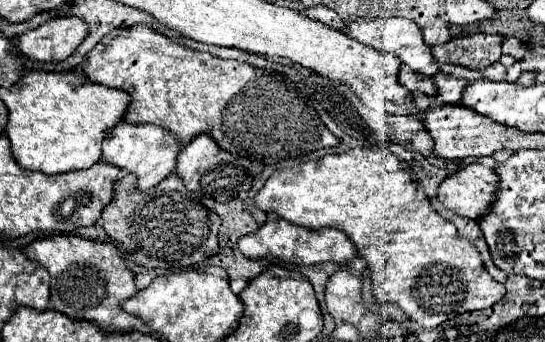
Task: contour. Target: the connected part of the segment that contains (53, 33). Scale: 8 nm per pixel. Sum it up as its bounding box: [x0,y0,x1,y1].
[19,16,87,62]

